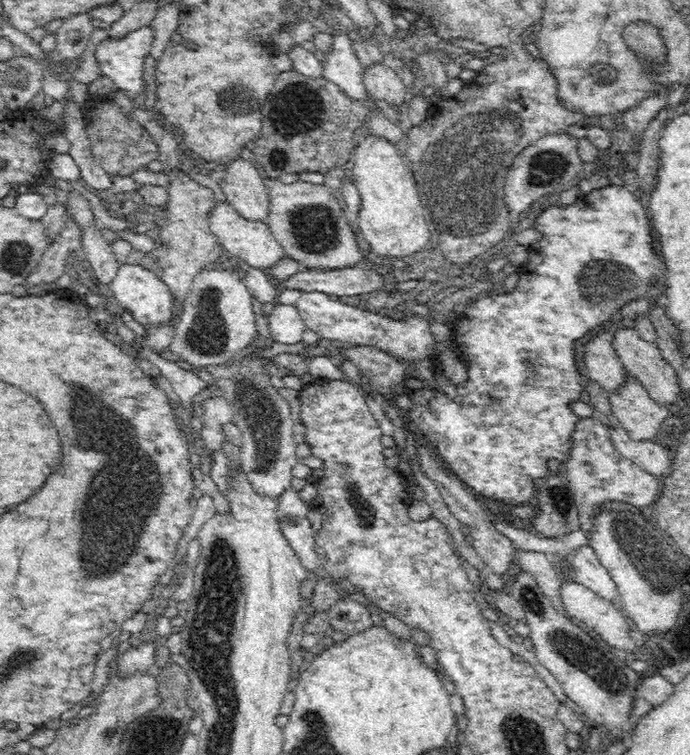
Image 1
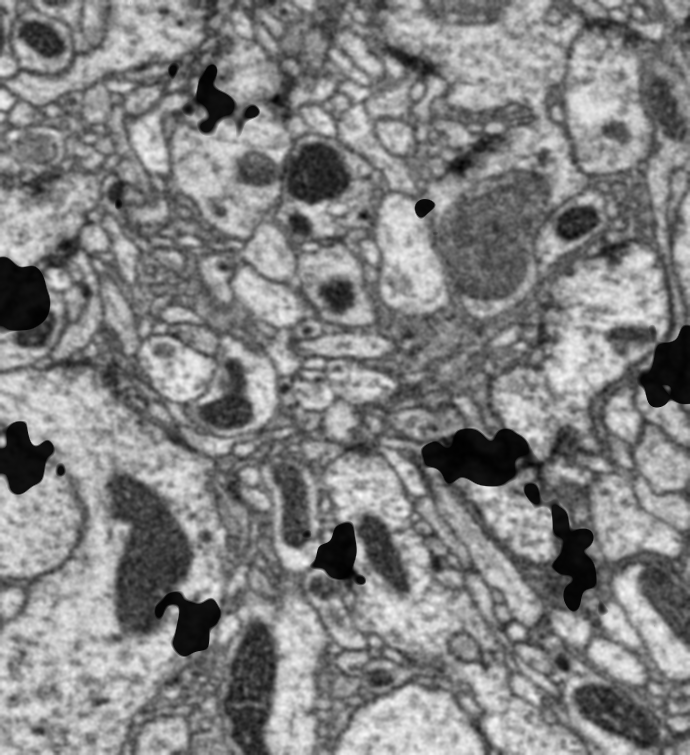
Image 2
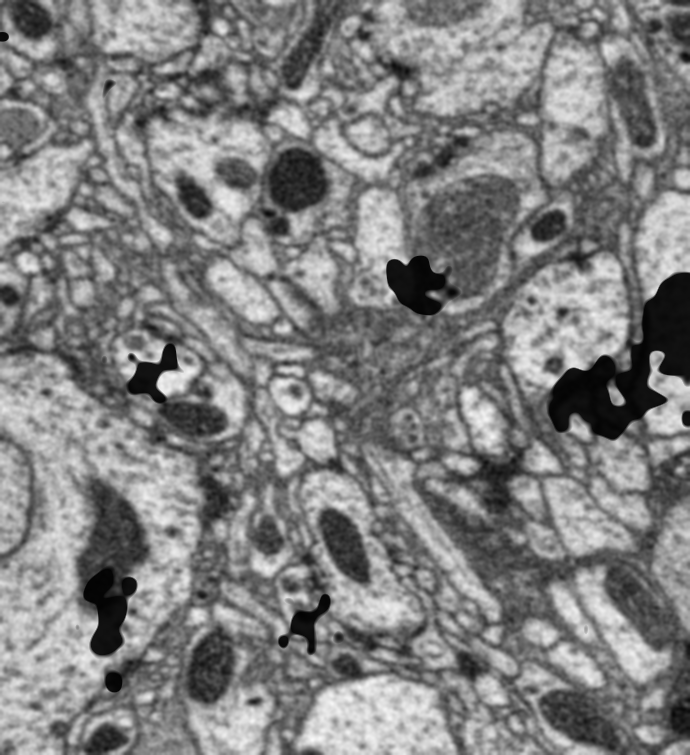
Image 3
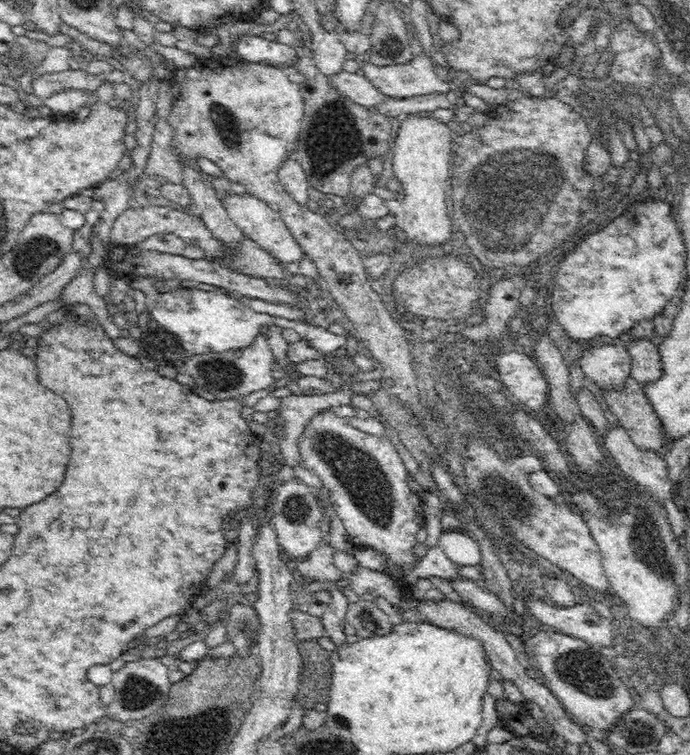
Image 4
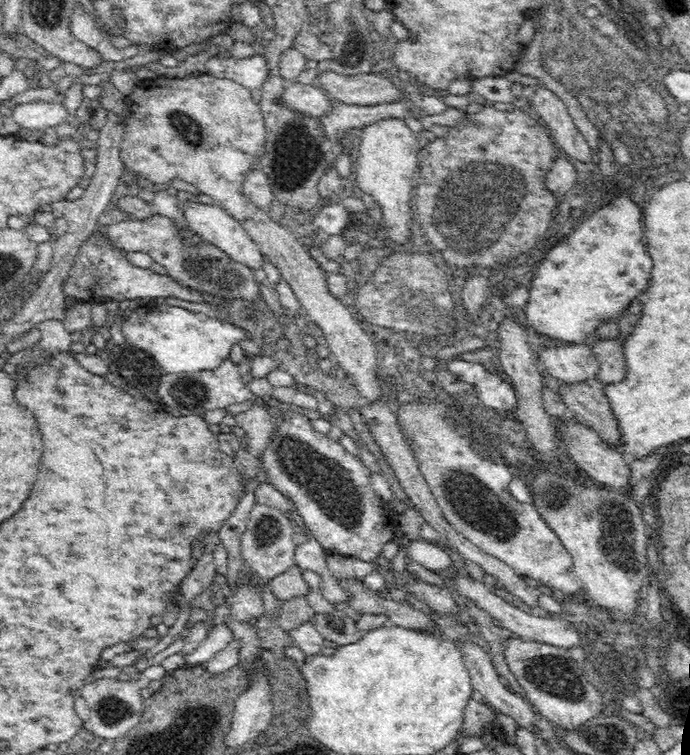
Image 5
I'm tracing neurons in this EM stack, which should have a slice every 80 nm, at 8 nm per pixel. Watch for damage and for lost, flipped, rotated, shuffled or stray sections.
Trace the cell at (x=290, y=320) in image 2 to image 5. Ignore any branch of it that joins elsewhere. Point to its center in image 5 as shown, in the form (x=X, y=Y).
(x=215, y=226)

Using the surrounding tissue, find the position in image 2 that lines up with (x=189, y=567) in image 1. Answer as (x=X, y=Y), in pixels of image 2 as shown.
(x=216, y=632)

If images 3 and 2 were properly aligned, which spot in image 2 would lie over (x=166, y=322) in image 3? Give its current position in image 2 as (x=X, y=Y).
(x=196, y=330)

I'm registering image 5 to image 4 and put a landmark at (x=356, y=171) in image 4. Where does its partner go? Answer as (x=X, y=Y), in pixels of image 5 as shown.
(x=318, y=181)

